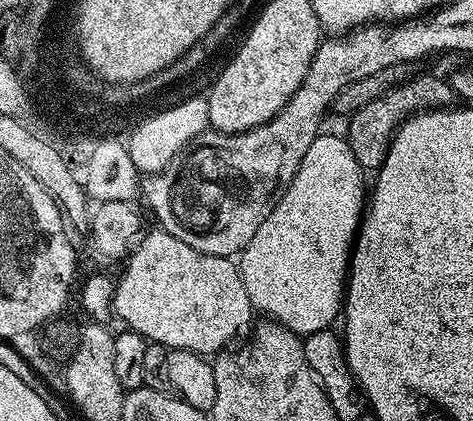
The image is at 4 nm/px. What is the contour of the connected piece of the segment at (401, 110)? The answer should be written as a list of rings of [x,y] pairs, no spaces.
[[[420,71],[412,81],[406,81],[401,87],[389,91],[381,99],[373,99],[373,103],[365,103],[365,107],[350,114],[345,136],[357,163],[364,171],[378,171],[387,154],[387,146],[391,144],[396,129],[416,111],[428,109],[445,109],[456,104],[457,98],[450,80],[446,76],[438,77],[435,73]]]

